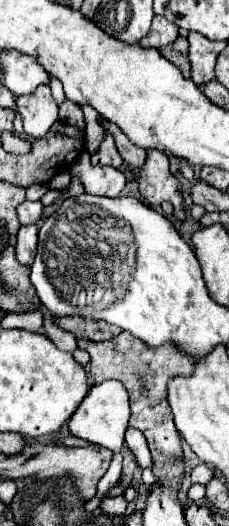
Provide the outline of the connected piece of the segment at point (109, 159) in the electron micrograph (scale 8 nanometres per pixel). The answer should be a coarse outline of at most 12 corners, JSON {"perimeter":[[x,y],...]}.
{"perimeter":[[106,133],[100,149],[90,159],[92,165],[120,167],[114,137]]}

